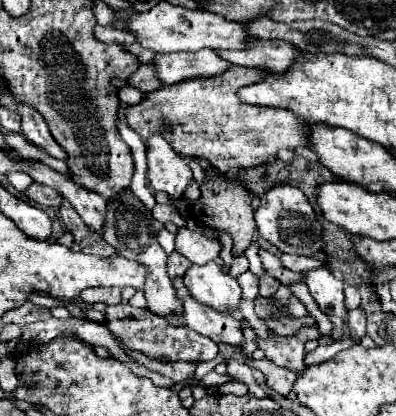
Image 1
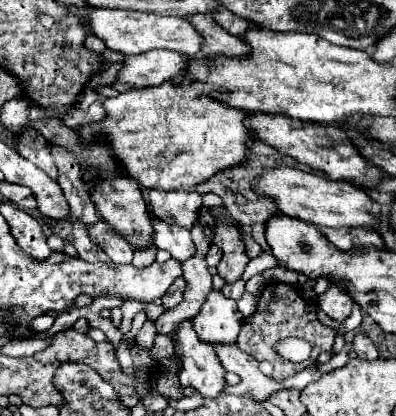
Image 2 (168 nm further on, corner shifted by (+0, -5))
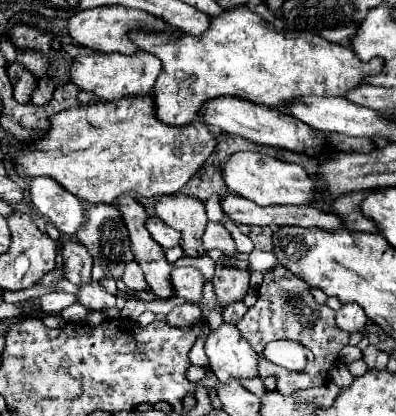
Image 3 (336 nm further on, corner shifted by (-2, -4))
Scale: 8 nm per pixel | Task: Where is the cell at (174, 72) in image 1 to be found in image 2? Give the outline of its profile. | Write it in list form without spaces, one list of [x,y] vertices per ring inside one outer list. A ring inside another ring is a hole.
[[[148,51],[142,55],[124,57],[122,69],[118,71],[116,81],[110,85],[112,89],[124,93],[130,89],[156,87],[164,81],[180,79],[186,73],[186,57],[176,51]]]

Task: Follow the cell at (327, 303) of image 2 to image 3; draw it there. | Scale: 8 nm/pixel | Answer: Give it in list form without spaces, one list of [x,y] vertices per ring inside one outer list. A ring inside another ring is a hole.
[[[354,302],[350,304],[342,304],[340,310],[336,312],[336,322],[338,328],[346,330],[346,332],[360,332],[366,326],[366,314],[360,306],[356,306]]]

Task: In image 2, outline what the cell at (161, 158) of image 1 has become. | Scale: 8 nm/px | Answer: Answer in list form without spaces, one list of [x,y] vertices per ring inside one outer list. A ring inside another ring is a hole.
[[[150,189],[150,209],[152,215],[184,229],[192,229],[198,219],[198,209],[202,207],[202,195],[198,191],[156,191]]]

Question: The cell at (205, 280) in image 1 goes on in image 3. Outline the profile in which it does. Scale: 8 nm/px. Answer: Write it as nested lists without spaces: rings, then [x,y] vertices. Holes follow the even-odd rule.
[[[222,322],[216,330],[210,330],[204,350],[210,360],[210,368],[220,382],[258,376],[258,354],[232,322]]]

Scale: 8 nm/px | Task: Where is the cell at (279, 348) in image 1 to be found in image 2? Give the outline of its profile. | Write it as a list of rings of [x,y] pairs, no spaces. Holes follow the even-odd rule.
[[[268,283],[264,287],[264,291],[260,293],[260,297],[258,297],[256,313],[250,315],[248,319],[244,319],[244,325],[242,325],[242,331],[240,331],[240,337],[238,337],[238,347],[244,353],[252,355],[256,361],[270,361],[276,367],[276,373],[274,373],[276,379],[284,379],[284,377],[296,375],[302,369],[314,365],[322,351],[332,351],[332,345],[334,345],[336,331],[324,327],[318,321],[316,309],[318,309],[318,305],[312,303],[312,301],[306,301],[302,291],[296,285],[292,285],[292,283]],[[286,337],[302,337],[302,339],[310,341],[314,345],[312,357],[308,361],[304,361],[304,363],[292,365],[292,363],[284,361],[280,355],[276,355],[274,353],[274,345],[280,339],[286,339]]]

